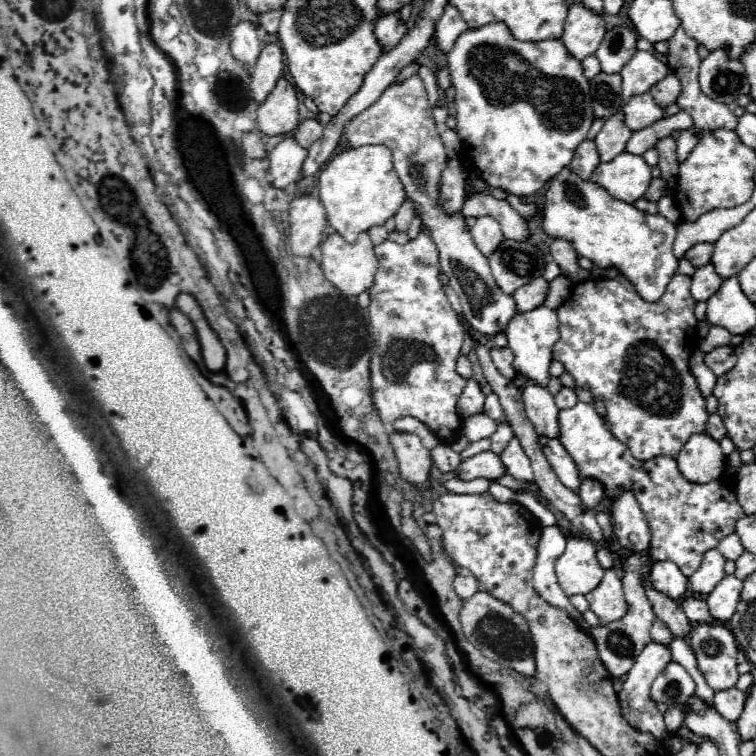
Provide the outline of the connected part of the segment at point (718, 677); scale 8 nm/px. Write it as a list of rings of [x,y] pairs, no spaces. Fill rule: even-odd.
[[[700,623],[690,631],[690,645],[698,659],[700,671],[714,691],[724,691],[736,685],[738,645],[730,629]]]

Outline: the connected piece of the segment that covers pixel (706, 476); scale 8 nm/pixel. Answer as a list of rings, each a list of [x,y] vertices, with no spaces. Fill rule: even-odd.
[[[696,433],[688,439],[676,457],[682,475],[692,483],[708,483],[718,479],[724,471],[724,453],[720,443],[708,433]]]

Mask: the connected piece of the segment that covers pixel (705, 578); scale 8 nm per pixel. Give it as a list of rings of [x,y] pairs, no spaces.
[[[718,549],[706,551],[700,569],[690,577],[690,587],[702,595],[712,593],[714,587],[720,583],[720,579],[726,577],[724,563],[726,563],[726,559],[720,555]]]

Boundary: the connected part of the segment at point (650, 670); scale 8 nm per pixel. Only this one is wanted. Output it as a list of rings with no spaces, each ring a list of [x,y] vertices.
[[[650,641],[642,653],[638,655],[634,667],[628,671],[626,675],[626,681],[624,681],[624,687],[622,691],[618,693],[618,699],[620,699],[620,707],[622,707],[622,715],[628,719],[628,723],[632,727],[636,727],[638,731],[646,731],[646,733],[652,733],[656,739],[666,739],[670,733],[666,731],[664,727],[664,719],[662,719],[662,713],[656,709],[654,701],[650,699],[650,685],[652,681],[656,679],[656,675],[660,671],[664,671],[664,667],[672,661],[672,649],[664,643],[656,643],[656,641]]]

